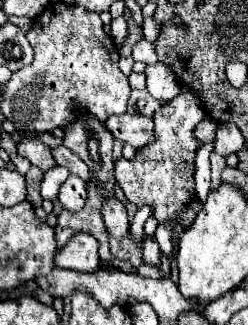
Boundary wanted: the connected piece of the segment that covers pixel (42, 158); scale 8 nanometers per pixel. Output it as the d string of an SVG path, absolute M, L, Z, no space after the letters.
M24 137L18 145L16 145L18 155L26 157L34 167L46 171L48 167L54 167L56 163L52 163L52 155L48 155L48 147L42 145L38 139L28 139Z

